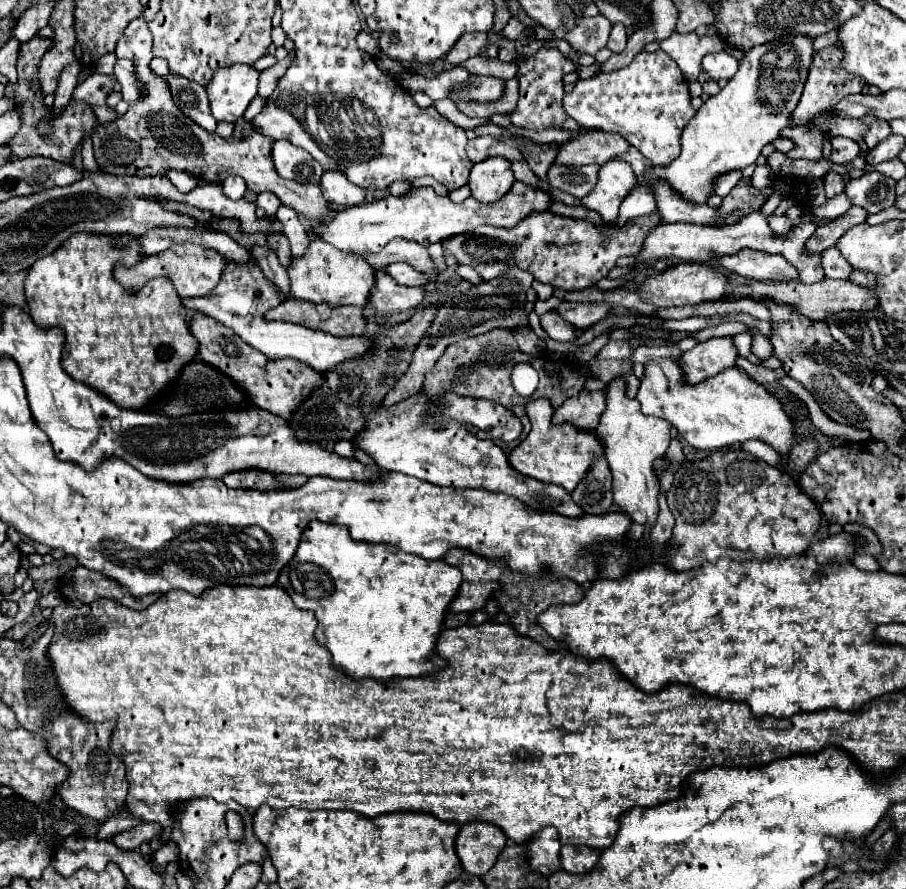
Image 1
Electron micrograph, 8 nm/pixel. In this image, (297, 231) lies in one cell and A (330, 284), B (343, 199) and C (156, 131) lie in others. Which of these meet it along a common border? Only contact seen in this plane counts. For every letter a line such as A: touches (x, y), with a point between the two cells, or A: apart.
A: touches (304, 250)
B: apart
C: touches (291, 208)

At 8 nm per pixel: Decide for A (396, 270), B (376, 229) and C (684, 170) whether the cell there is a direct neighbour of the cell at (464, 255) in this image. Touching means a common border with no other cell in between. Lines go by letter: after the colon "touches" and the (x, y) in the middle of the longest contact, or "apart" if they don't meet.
A: apart
B: touches (514, 224)
C: touches (633, 220)

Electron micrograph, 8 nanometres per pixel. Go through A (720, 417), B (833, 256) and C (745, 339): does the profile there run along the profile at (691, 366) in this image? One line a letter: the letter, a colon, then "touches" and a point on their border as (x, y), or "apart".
A: touches (703, 379)
B: apart
C: touches (736, 346)

